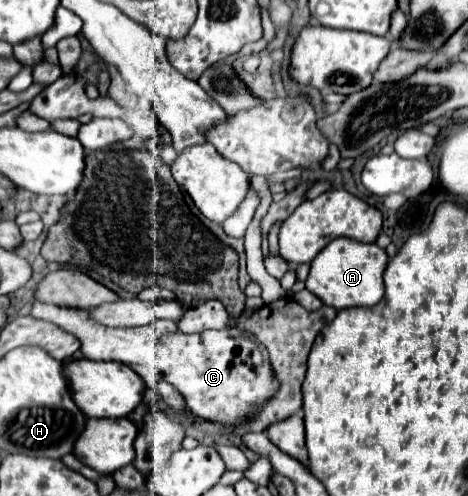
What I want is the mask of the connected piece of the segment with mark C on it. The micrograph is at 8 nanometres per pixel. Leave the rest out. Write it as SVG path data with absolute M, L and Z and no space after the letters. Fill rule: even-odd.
M234 328L204 330L202 334L172 332L162 336L150 372L172 384L196 416L228 428L242 424L260 404L268 402L278 388L266 350Z

